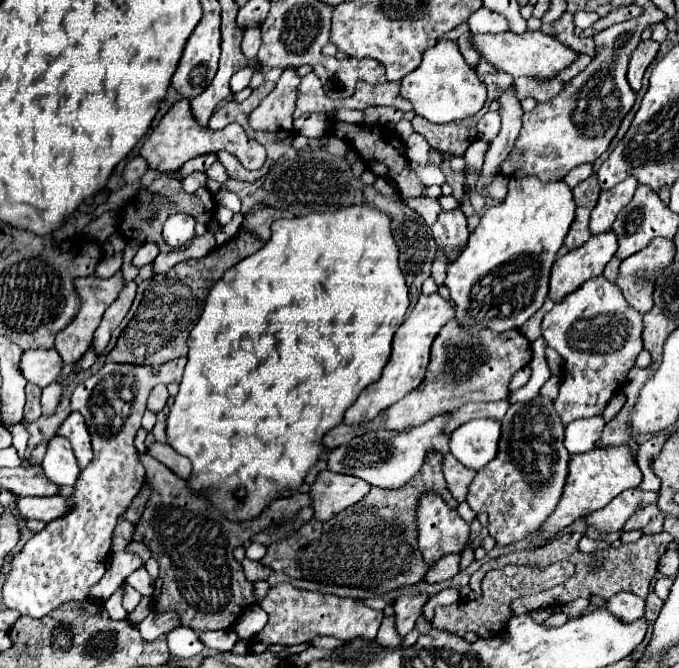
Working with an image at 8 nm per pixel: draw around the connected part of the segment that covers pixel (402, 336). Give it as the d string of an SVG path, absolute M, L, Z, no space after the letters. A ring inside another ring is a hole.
M420 293L416 307L412 309L412 313L408 315L408 319L400 325L400 329L394 335L392 357L386 363L380 379L376 383L368 385L368 389L364 389L360 393L360 397L356 399L356 403L348 409L344 423L362 423L362 421L374 419L380 411L384 411L386 407L394 405L406 393L410 393L412 389L416 389L422 383L422 379L424 379L428 357L430 357L430 345L432 345L434 337L454 317L456 317L456 307L454 307L454 303L450 299L444 299L440 293L432 293L432 295Z

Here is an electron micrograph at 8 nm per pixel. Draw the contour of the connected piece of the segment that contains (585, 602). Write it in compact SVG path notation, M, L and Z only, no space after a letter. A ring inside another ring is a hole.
M578 598L570 603L561 606L563 613L566 613L570 619L578 618L584 608L589 605L589 600L585 598Z

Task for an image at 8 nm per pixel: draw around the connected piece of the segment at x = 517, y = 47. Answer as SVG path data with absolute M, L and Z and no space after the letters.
M504 31L496 35L472 35L470 47L476 49L484 61L494 65L496 69L510 73L512 77L532 75L538 79L550 79L576 59L576 53L572 49L564 47L554 35L544 35L540 31L526 31L522 35L512 31Z

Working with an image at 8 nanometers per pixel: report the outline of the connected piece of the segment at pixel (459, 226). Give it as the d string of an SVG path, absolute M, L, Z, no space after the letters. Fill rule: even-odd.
M460 207L452 211L442 211L438 215L438 221L432 225L432 235L440 247L448 251L448 259L452 259L454 251L462 251L468 241L468 229L466 229L466 215Z

